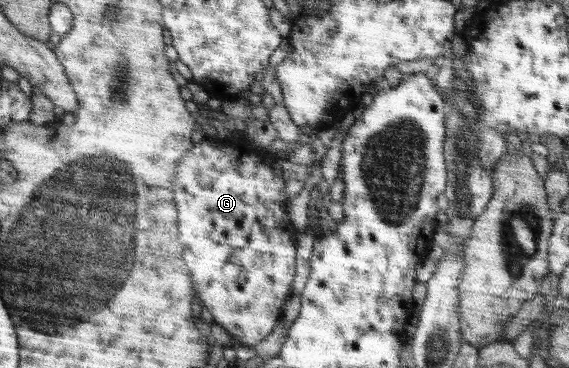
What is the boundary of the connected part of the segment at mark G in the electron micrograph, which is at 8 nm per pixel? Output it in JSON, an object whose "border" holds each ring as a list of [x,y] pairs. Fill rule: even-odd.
{"border":[[[203,139],[193,146],[185,159],[180,159],[176,173],[172,175],[172,188],[177,191],[183,261],[190,271],[193,289],[214,321],[234,341],[254,347],[275,329],[285,301],[291,297],[298,239],[296,229],[287,221],[283,179],[275,175],[273,167],[239,167],[240,157],[241,152],[209,151],[209,139]]]}

